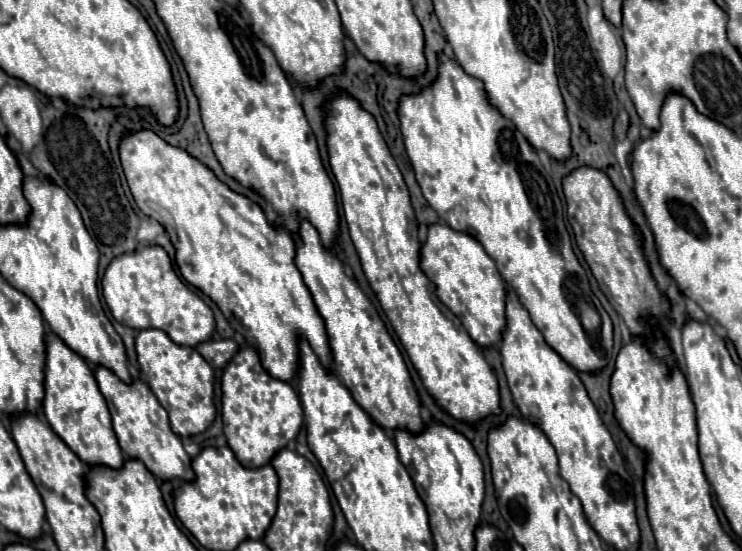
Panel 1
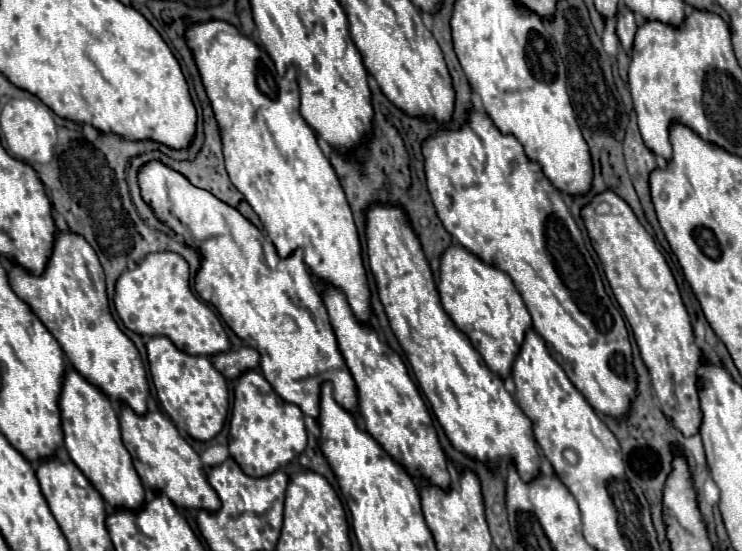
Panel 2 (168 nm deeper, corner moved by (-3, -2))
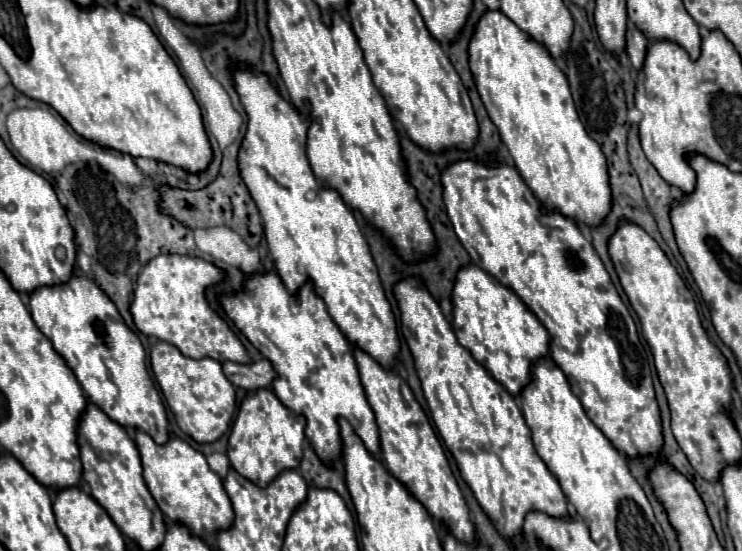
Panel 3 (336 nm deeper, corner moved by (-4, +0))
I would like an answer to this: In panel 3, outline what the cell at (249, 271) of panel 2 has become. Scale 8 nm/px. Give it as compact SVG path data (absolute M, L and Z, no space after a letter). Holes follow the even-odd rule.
M262 272L246 282L244 292L222 296L220 302L236 328L272 362L278 372L272 390L288 410L306 418L306 438L324 464L332 464L342 454L338 418L346 418L352 424L368 452L374 456L380 454L378 426L364 396L354 348L326 312L312 282L306 282L298 294L290 294L276 272Z

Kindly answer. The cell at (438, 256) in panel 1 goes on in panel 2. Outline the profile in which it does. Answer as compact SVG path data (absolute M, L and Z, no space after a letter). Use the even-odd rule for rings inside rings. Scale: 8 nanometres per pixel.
M451 244L441 258L437 290L445 312L451 316L455 326L467 334L489 370L501 378L509 376L525 332L531 328L531 316L515 290L513 280L499 268L485 264L467 248Z

